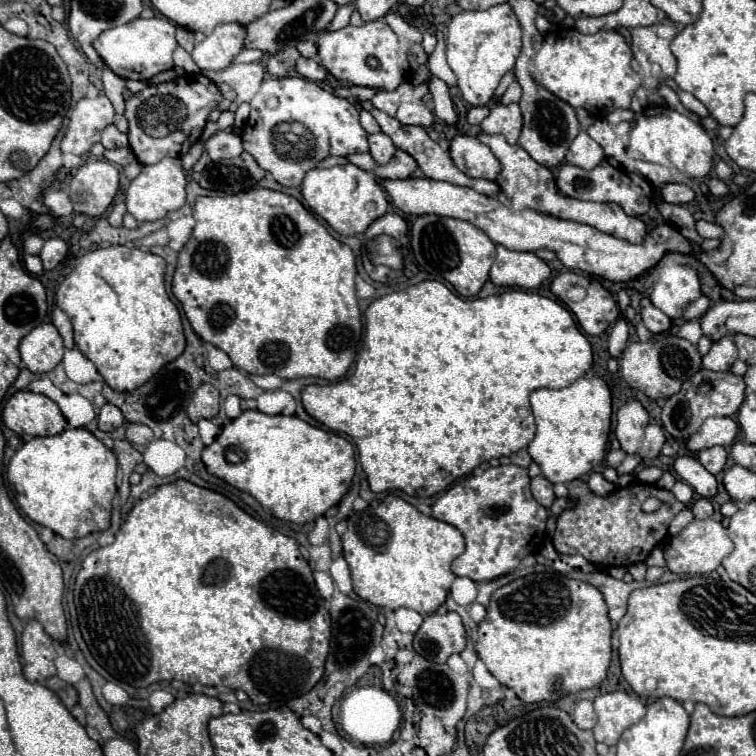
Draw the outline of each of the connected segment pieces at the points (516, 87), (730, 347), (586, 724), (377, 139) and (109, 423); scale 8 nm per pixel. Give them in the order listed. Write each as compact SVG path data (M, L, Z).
M513 81L513 83L507 87L505 95L501 97L501 103L503 103L503 105L509 105L509 103L515 103L515 101L519 101L519 99L521 99L521 85L519 85L517 81Z
M721 337L713 343L709 353L703 357L703 367L709 371L729 371L737 361L737 347L731 337Z
M579 701L575 705L575 711L573 711L573 721L581 729L593 729L593 725L597 723L597 715L595 715L593 703L591 701Z
M375 133L375 135L369 135L369 153L371 157L375 159L375 163L379 165L385 165L393 153L395 153L395 145L393 141L385 135L385 133Z
M107 403L107 405L101 407L97 421L99 421L99 429L101 429L101 431L113 431L113 429L117 429L119 425L125 423L125 417L123 417L121 409L117 409L115 405Z

